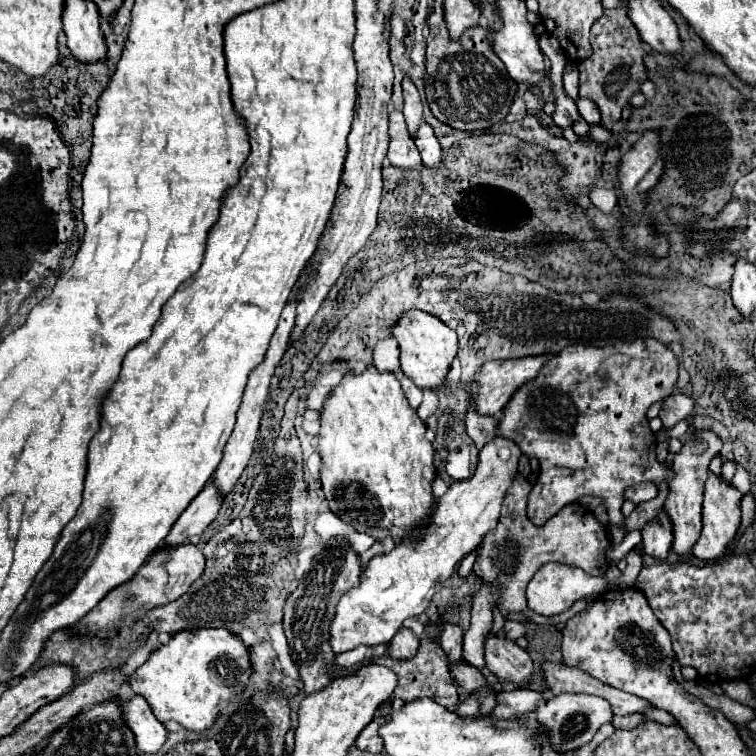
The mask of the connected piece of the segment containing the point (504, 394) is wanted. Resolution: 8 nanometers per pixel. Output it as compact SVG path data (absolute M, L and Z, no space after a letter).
M555 354L541 356L525 356L515 360L491 360L485 362L481 372L477 374L477 384L481 386L479 396L475 400L475 408L479 414L497 416L511 396L529 380L533 380L543 364L551 360Z

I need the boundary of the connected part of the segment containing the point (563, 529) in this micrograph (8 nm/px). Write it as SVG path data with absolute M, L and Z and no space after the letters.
M517 474L513 486L505 494L497 528L491 530L491 534L487 534L487 538L483 538L479 546L479 558L473 566L473 572L477 572L485 582L493 582L503 588L503 594L499 598L499 612L503 616L515 612L515 614L525 614L529 620L537 624L567 622L571 616L581 612L581 608L561 612L559 616L551 616L551 618L535 614L527 606L527 598L525 598L527 582L537 572L537 568L541 568L547 562L571 564L583 568L587 574L603 576L607 570L607 562L605 562L605 550L609 546L607 530L597 522L591 510L577 504L567 504L543 526L537 526L527 518L529 492L531 492L531 484L521 474Z

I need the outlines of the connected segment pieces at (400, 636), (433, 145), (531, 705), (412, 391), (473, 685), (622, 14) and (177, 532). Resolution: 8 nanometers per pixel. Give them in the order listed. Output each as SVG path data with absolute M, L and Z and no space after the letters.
M401 628L389 644L389 656L395 660L415 658L417 650L419 650L419 636L413 634L413 630L409 628Z
M423 124L423 126L421 126L421 130L419 130L417 138L415 138L415 144L417 144L419 152L421 152L423 164L425 164L427 168L437 170L437 168L441 166L441 162L443 162L443 158L441 158L441 152L443 152L443 150L441 150L441 144L439 144L439 140L435 138L435 134L433 134L433 130L431 130L429 124Z
M517 688L511 692L499 692L497 694L497 706L491 712L495 720L505 720L505 718L517 718L531 714L541 700L549 698L549 692L535 692L527 688Z
M401 378L401 388L405 392L405 398L409 400L409 406L411 408L419 408L421 398L423 398L423 392L409 378Z
M449 662L449 672L451 672L453 680L461 688L465 688L467 692L477 692L479 688L483 688L483 686L489 684L483 678L483 674L475 666L469 666L467 662Z
M627 6L605 10L605 14L591 26L591 46L593 56L579 62L579 96L589 98L597 104L601 112L601 124L611 130L615 122L621 120L623 108L629 104L641 84L647 80L645 56L649 48L639 38L635 24L629 18Z
M209 480L203 486L203 490L191 500L191 504L183 510L183 514L177 518L177 522L173 524L171 532L165 538L165 544L177 546L177 544L187 542L189 536L201 534L217 516L221 504L223 504L221 492L215 486L215 482Z

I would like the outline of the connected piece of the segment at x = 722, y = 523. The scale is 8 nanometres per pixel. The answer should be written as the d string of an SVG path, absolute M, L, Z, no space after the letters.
M709 472L709 478L705 482L705 506L703 506L703 532L701 538L693 550L693 554L701 560L711 560L711 558L719 558L723 556L725 548L729 546L729 542L735 538L739 524L741 524L741 492L737 488L733 488L727 480L723 480L721 476L715 476L713 472Z

